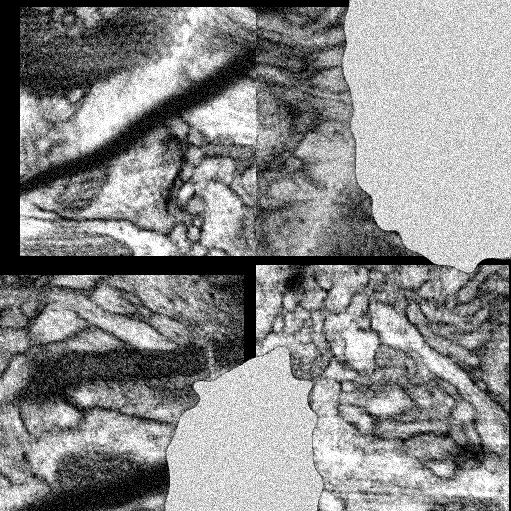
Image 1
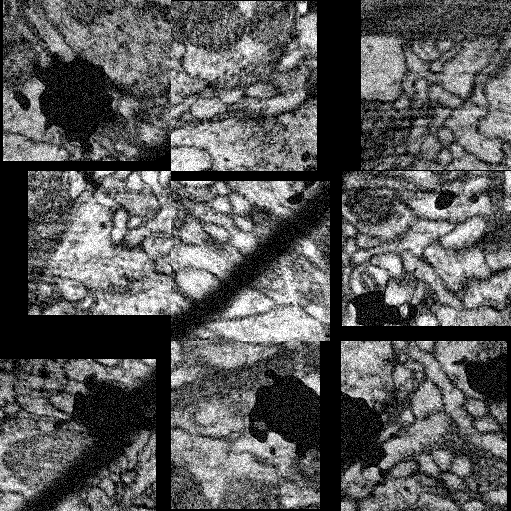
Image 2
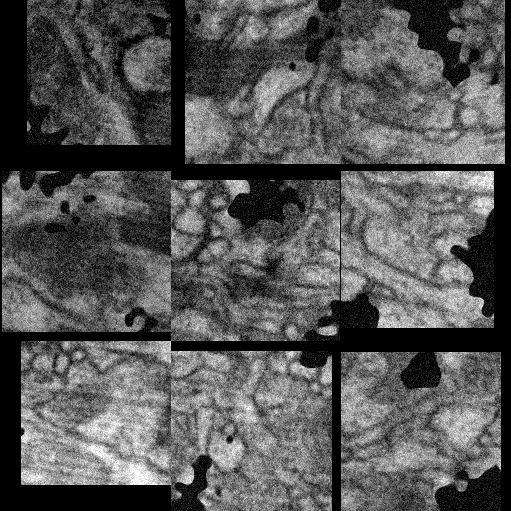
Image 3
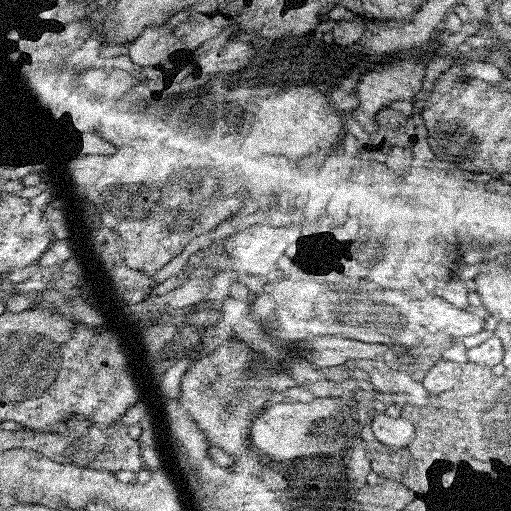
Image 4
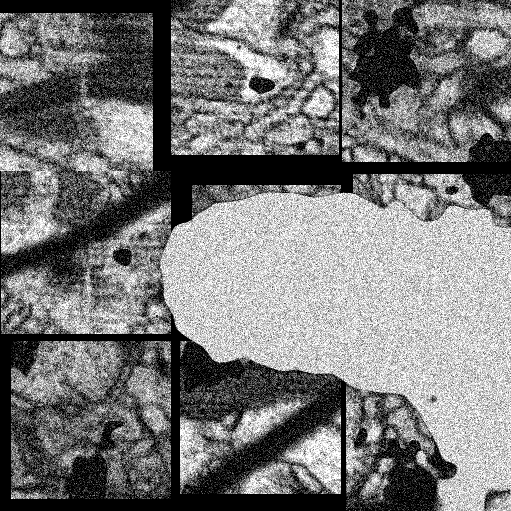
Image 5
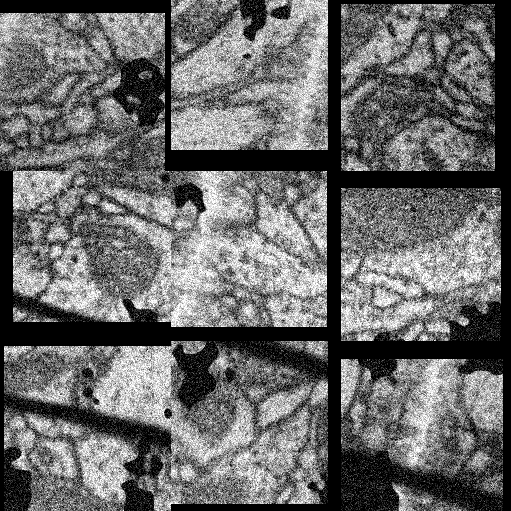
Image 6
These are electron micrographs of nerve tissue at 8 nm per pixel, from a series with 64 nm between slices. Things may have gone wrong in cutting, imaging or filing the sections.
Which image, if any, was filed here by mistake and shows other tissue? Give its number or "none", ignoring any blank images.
6

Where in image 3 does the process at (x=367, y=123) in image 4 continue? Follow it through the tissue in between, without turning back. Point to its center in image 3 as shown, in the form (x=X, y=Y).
(x=244, y=125)

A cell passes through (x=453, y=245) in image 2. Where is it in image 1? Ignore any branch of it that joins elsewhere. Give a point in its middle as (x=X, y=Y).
(x=19, y=369)

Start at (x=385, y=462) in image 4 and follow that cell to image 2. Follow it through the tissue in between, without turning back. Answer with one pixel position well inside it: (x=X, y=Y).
(x=144, y=201)

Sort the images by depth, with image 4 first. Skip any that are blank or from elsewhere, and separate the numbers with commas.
4, 3, 5, 1, 2

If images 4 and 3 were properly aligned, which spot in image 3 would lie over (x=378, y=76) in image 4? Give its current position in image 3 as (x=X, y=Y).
(x=273, y=69)

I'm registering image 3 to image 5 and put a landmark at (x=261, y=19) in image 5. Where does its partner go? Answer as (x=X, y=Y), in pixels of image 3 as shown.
(x=139, y=429)

